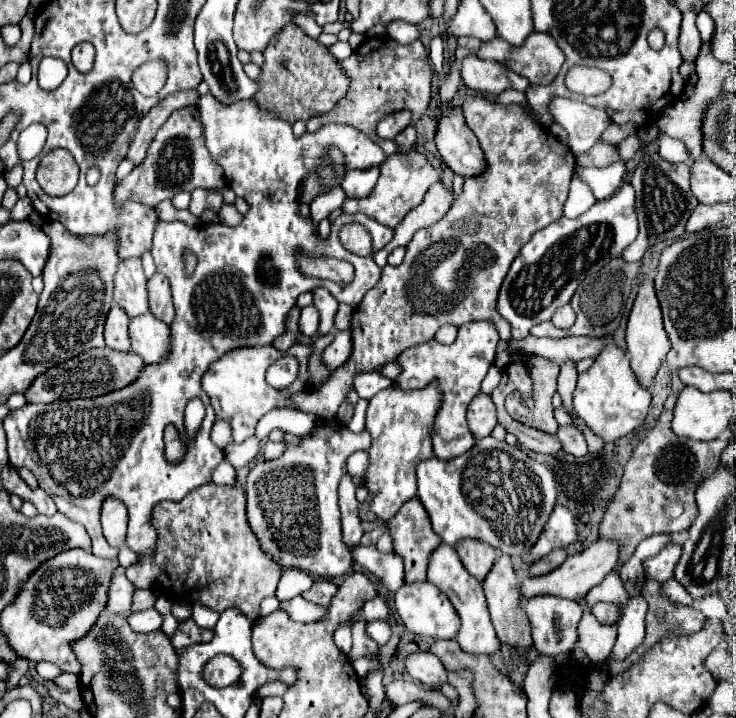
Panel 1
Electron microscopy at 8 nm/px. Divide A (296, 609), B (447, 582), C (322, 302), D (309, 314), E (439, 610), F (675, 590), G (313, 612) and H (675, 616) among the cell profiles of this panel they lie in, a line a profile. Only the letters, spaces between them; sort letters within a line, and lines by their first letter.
A G
B
C
D
E
F
H

